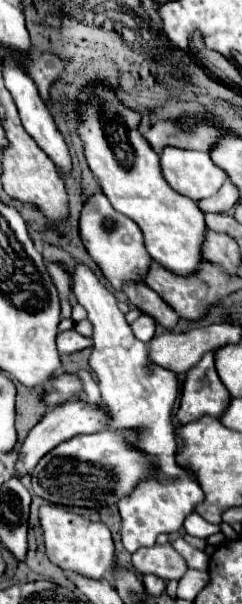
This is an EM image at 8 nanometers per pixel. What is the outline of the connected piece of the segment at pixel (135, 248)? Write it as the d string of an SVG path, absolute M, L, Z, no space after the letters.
M102 192L92 194L84 202L80 212L80 236L88 254L94 258L94 262L116 290L120 290L124 282L144 282L144 274L152 258L144 248L142 232L134 220L116 212Z

